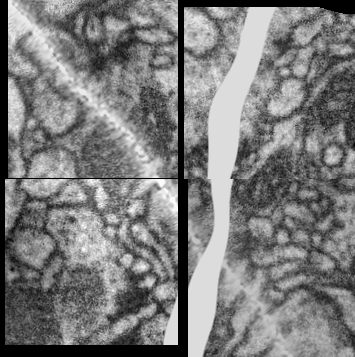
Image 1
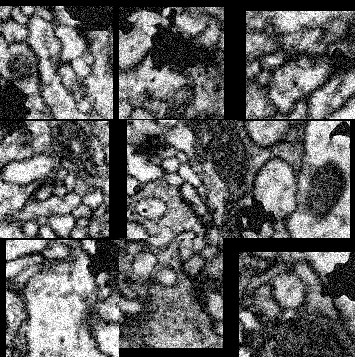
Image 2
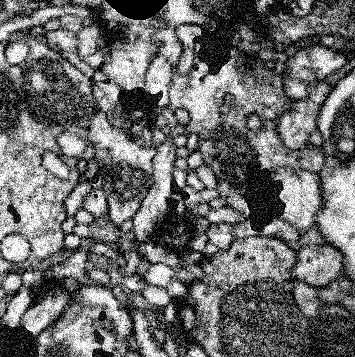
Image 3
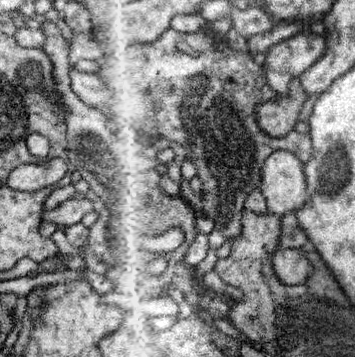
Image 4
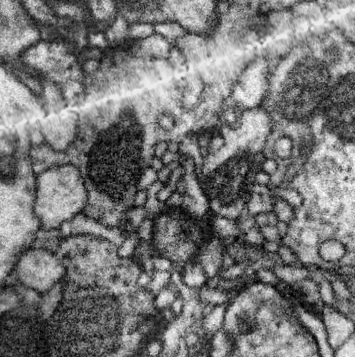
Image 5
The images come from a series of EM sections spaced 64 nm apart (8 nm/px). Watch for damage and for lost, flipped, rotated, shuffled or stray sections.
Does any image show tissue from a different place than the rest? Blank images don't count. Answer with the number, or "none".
none

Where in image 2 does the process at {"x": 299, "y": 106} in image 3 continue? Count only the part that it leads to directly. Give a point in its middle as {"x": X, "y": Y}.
{"x": 268, "y": 126}

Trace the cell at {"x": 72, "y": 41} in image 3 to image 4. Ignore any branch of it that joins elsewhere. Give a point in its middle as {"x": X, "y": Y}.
{"x": 26, "y": 38}

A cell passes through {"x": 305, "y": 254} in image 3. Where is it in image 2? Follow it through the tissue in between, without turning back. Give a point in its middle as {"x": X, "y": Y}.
{"x": 290, "y": 292}

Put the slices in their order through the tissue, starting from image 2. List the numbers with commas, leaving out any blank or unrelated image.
2, 4, 1, 5, 3

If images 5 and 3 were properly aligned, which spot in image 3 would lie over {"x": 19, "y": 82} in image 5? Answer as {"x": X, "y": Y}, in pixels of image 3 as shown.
{"x": 341, "y": 84}

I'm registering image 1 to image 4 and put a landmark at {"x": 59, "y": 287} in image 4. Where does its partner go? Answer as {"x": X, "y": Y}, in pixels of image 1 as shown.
{"x": 325, "y": 289}

